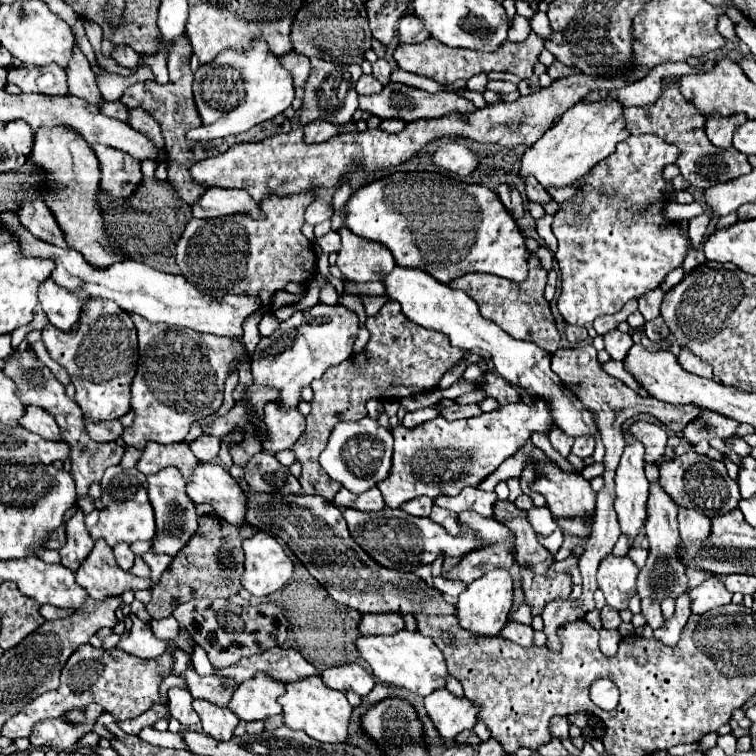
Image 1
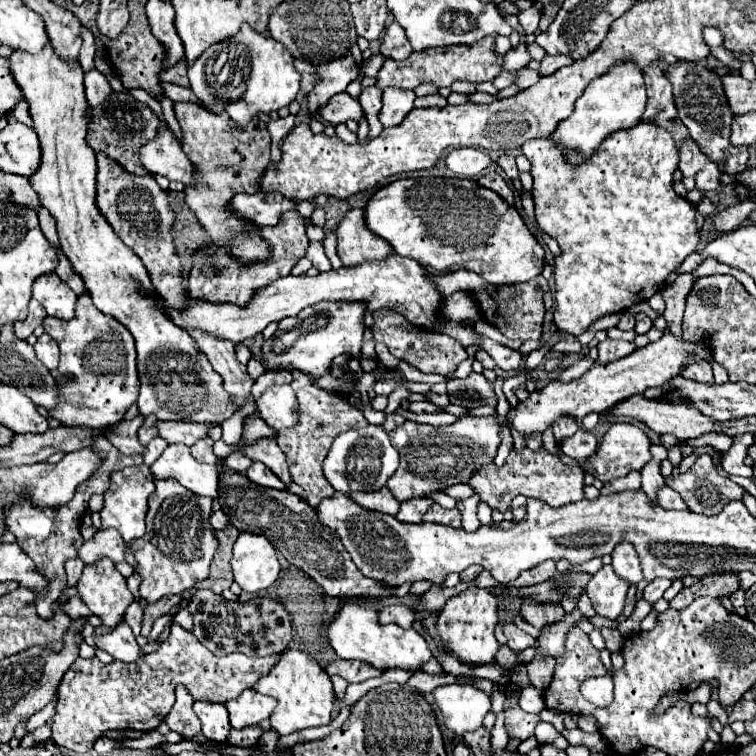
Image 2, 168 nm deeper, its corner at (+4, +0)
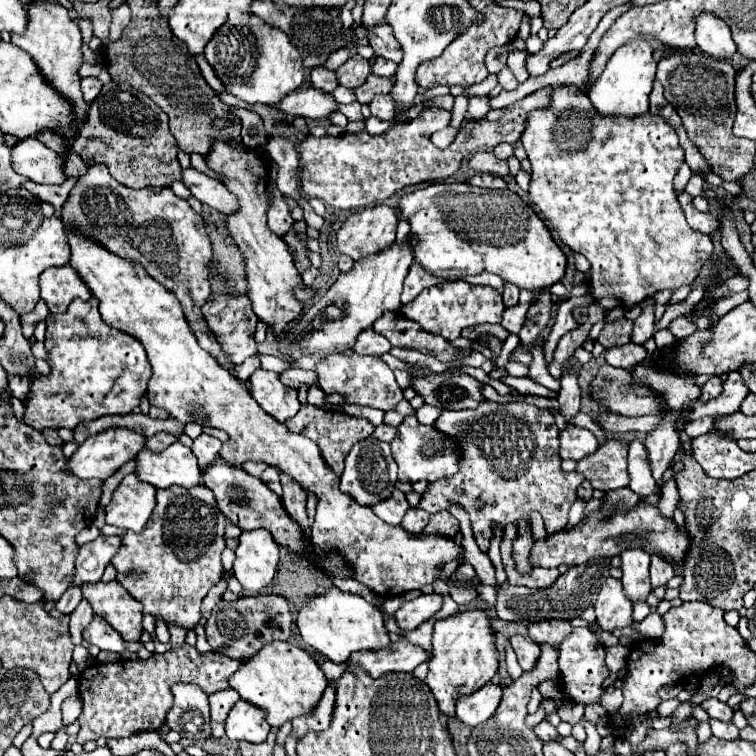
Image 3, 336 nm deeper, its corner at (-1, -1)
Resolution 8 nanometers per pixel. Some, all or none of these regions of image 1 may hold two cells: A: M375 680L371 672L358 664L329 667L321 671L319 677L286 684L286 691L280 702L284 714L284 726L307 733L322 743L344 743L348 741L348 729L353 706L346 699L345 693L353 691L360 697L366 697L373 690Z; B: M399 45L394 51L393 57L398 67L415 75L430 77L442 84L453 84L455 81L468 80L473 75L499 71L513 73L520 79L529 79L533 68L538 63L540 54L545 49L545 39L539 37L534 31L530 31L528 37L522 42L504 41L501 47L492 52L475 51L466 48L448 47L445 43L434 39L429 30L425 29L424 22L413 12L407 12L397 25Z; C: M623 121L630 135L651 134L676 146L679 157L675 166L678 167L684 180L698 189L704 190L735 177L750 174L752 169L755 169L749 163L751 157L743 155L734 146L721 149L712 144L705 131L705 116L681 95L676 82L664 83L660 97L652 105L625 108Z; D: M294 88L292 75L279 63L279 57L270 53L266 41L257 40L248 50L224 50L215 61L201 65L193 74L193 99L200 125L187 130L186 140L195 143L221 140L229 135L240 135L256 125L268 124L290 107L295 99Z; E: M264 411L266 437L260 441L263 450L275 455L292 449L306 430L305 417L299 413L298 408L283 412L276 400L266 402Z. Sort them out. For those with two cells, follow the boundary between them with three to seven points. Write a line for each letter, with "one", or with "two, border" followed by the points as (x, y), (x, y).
A: two, border (321, 676), (321, 681), (324, 684), (330, 688), (340, 690), (344, 694)
B: two, border (430, 35), (420, 42), (402, 42), (400, 44)
C: one
D: one
E: one

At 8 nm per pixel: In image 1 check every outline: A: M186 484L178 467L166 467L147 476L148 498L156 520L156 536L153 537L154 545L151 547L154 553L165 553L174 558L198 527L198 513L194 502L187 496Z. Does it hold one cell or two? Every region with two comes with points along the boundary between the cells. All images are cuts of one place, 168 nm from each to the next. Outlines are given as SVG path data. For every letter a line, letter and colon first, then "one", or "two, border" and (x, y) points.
A: one

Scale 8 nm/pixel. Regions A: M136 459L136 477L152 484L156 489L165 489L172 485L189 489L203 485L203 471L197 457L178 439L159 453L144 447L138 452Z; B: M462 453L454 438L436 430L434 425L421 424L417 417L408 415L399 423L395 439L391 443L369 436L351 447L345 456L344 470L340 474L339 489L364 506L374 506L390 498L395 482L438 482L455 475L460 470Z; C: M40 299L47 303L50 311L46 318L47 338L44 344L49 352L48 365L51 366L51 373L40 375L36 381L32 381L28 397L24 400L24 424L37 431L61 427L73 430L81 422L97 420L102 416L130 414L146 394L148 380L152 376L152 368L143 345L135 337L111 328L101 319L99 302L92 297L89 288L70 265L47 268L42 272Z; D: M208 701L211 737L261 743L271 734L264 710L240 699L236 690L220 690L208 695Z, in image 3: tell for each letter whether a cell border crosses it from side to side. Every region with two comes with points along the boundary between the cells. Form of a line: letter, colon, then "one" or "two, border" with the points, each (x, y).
A: one
B: two, border (390, 443), (392, 457), (397, 466), (398, 478)
C: two, border (91, 296), (86, 300), (77, 297), (63, 313), (50, 313)
D: two, border (239, 698), (230, 708), (223, 726), (226, 736)

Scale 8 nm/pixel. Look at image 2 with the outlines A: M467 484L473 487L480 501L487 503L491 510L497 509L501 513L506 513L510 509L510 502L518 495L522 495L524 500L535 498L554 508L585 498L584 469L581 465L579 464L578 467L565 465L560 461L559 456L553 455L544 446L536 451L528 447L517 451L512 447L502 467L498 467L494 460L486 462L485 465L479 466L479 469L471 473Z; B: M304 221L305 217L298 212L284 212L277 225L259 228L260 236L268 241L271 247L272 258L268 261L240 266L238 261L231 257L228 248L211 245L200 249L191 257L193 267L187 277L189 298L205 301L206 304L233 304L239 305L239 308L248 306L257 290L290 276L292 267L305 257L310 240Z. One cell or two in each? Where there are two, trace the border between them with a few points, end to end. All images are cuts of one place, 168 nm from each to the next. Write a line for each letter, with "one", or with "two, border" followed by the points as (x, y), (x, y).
A: one
B: one

